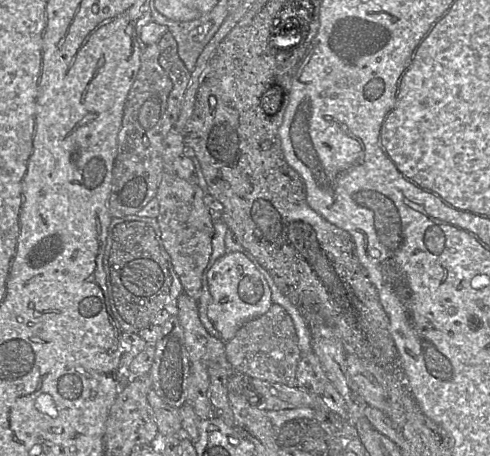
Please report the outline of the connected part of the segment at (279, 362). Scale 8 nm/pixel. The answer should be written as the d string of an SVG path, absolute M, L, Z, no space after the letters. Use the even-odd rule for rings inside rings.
M272 304L265 314L245 323L235 336L225 343L225 351L230 367L237 373L248 378L296 386L296 371L302 352L293 321L287 311L278 304Z

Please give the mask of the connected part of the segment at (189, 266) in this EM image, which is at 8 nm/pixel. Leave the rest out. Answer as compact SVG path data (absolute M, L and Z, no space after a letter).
M163 173L156 192L159 203L156 220L164 247L184 293L196 301L201 295L203 272L212 254L213 220L204 204L204 196L205 192L198 184L191 184L177 174L169 173Z

